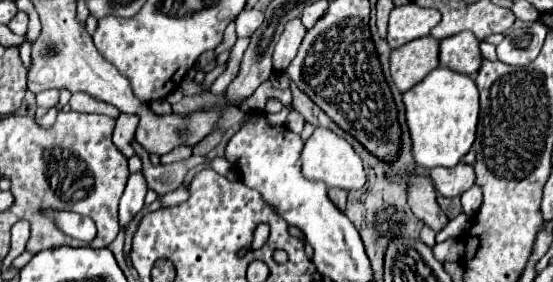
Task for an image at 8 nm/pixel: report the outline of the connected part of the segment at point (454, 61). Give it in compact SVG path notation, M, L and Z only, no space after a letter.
M460 32L456 36L444 38L440 42L440 66L446 66L454 72L476 76L480 64L482 64L482 54L478 48L476 36L472 32Z

